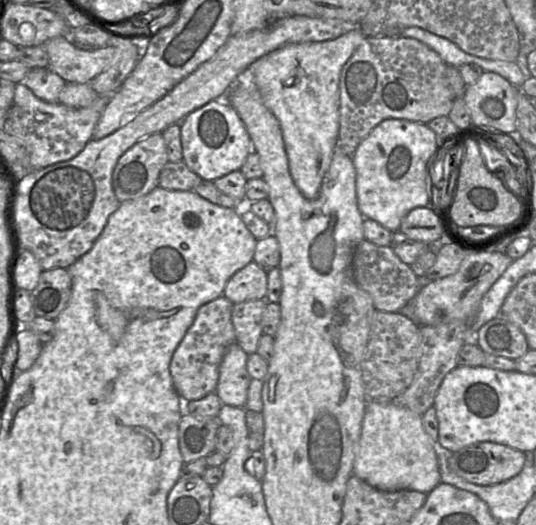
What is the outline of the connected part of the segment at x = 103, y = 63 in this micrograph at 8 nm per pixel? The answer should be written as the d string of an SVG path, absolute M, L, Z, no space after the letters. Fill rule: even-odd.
M59 36L41 45L49 58L48 68L66 83L90 83L114 58L115 46L81 50L72 42L68 36Z

